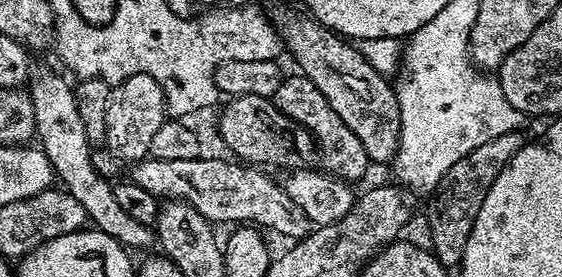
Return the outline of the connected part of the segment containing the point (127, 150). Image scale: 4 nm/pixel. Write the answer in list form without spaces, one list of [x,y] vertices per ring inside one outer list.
[[[135,74],[122,80],[120,84],[112,85],[109,90],[107,138],[104,147],[109,148],[111,154],[115,154],[123,162],[146,159],[151,150],[151,141],[166,118],[165,95],[155,78],[147,74]]]

